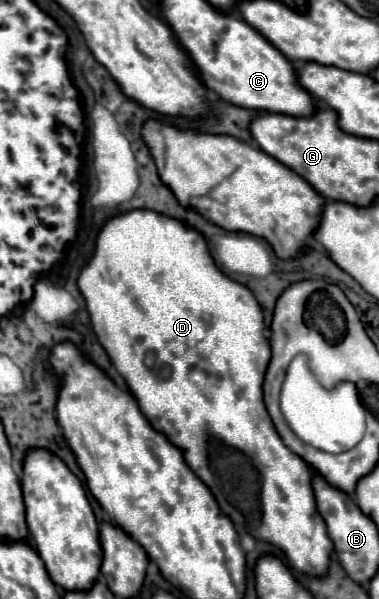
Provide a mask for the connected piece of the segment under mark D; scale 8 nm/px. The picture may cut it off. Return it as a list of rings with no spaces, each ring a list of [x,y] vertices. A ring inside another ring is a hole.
[[[135,209],[105,223],[93,259],[81,271],[77,285],[85,297],[99,343],[127,381],[141,411],[157,431],[181,449],[193,473],[213,491],[221,511],[251,537],[279,547],[295,571],[325,577],[333,541],[325,531],[325,521],[317,515],[311,485],[313,471],[283,445],[263,403],[261,387],[271,347],[267,339],[263,341],[263,311],[253,293],[215,267],[199,231],[149,209]],[[147,351],[155,353],[153,369],[145,365]],[[141,359],[143,379],[135,379],[139,377]],[[163,365],[171,369],[169,379],[161,377]]]

